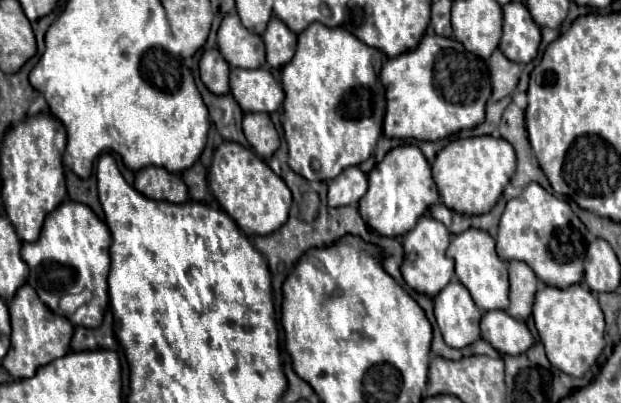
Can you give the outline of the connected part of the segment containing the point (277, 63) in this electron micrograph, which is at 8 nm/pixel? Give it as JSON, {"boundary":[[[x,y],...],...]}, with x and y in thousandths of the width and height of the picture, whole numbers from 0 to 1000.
{"boundary":[[[436,42],[427,82],[424,82],[424,102],[430,117],[430,156],[440,171],[456,166],[462,151],[469,151],[472,132],[475,132],[475,112],[478,112],[478,87],[462,72],[462,62],[456,62],[456,52],[449,52],[446,42]]]}

